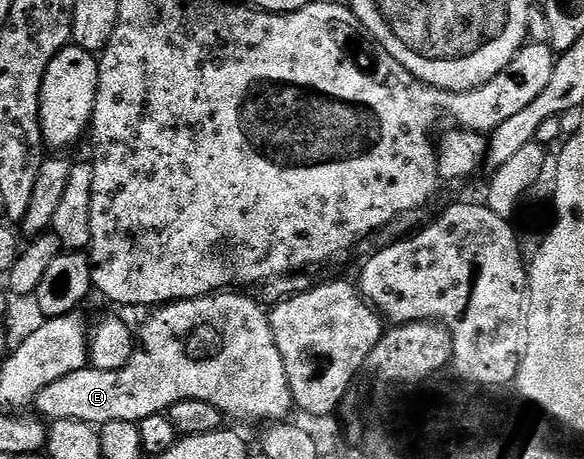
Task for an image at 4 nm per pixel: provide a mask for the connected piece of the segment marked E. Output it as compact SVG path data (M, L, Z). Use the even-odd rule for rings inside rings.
M215 293L199 299L182 299L178 303L167 303L157 308L151 314L154 316L143 325L142 332L140 330L137 332L136 346L128 365L115 371L95 371L93 369L77 371L76 373L68 373L68 377L60 377L60 381L52 381L52 385L48 385L38 394L36 400L37 414L46 421L67 419L68 421L84 421L95 425L101 425L108 421L128 421L139 424L144 417L166 413L177 402L199 399L200 401L208 401L208 405L216 405L216 409L220 409L223 416L226 417L235 415L238 419L251 419L254 423L262 423L261 425L273 425L279 421L289 420L291 418L290 411L295 410L295 405L288 385L288 373L284 369L284 357L280 357L280 349L276 349L276 337L272 337L272 325L267 308L261 302L258 304L256 300L249 299L246 295L249 294Z

